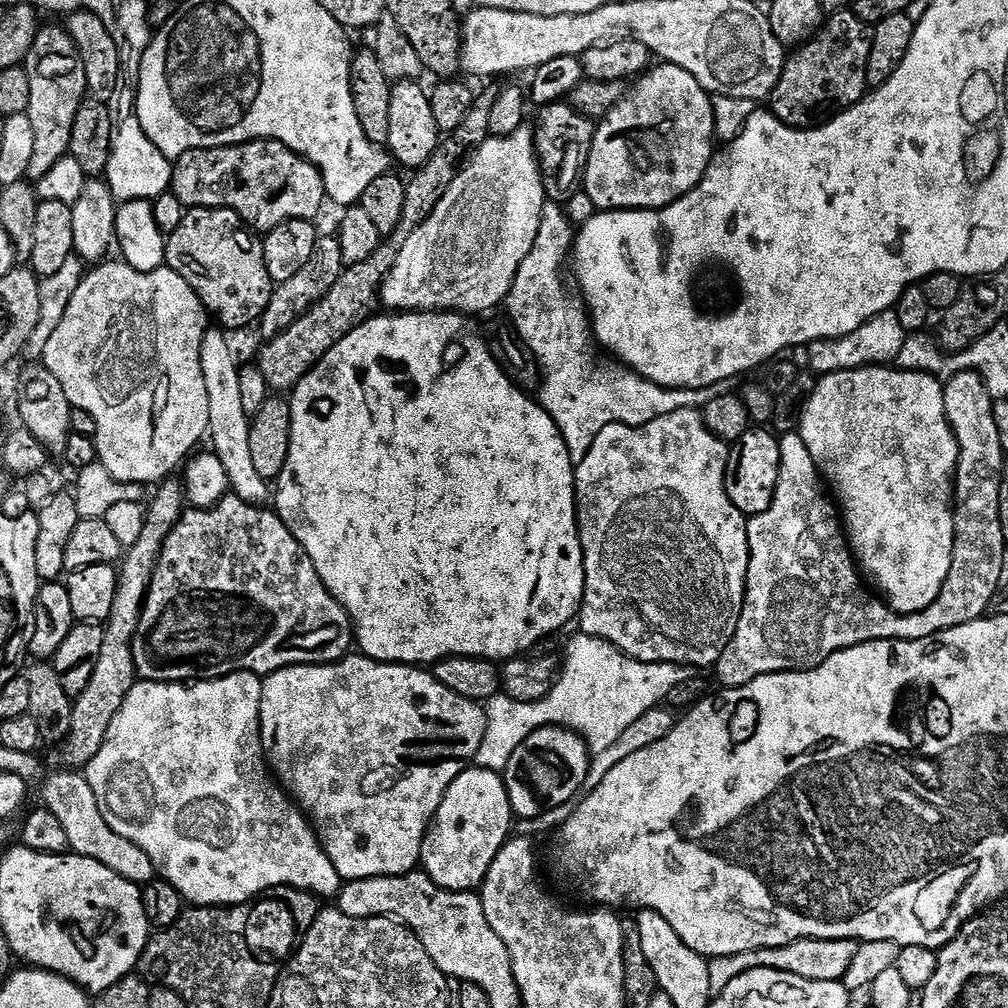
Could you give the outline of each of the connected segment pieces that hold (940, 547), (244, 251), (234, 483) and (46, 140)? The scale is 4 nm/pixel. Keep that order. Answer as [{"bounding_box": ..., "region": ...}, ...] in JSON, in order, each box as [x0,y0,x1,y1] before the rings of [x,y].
[{"bounding_box":[798,366,960,616],"region":[[[873,366],[831,372],[815,381],[816,389],[809,394],[808,401],[804,404],[804,413],[800,416],[800,425],[798,425],[802,442],[806,442],[806,450],[810,450],[810,458],[814,458],[821,477],[827,481],[830,488],[830,483],[832,483],[831,491],[834,493],[835,503],[842,513],[842,524],[846,529],[848,543],[859,571],[869,581],[872,579],[880,587],[879,595],[883,597],[889,608],[893,608],[901,616],[926,610],[926,606],[930,606],[930,602],[934,602],[934,598],[938,598],[938,594],[946,582],[946,574],[950,574],[950,562],[954,558],[954,542],[956,541],[954,485],[960,447],[956,441],[954,430],[946,418],[944,384],[936,380],[939,379],[931,372],[907,372],[895,366]]]},{"bounding_box":[164,208,272,329],"region":[[[190,208],[182,218],[182,226],[167,237],[164,245],[164,258],[167,267],[173,268],[198,294],[201,304],[209,313],[216,315],[215,323],[221,329],[248,328],[259,321],[260,315],[270,306],[272,289],[270,270],[266,270],[264,242],[259,235],[246,227],[244,219],[229,208]]]},{"bounding_box":[202,326,270,506],"region":[[[212,326],[205,331],[202,342],[202,378],[206,378],[206,394],[210,398],[210,448],[226,469],[229,489],[246,503],[260,506],[267,496],[269,499],[270,484],[258,474],[250,455],[250,418],[242,407],[241,365],[236,364],[232,344],[223,335],[227,336],[219,327]]]},{"bounding_box":[26,27,89,182],"region":[[[41,27],[34,38],[26,67],[30,78],[30,106],[27,114],[34,125],[34,155],[30,157],[27,179],[35,182],[54,170],[54,162],[68,155],[74,117],[78,114],[78,106],[82,106],[89,95],[89,90],[84,60],[80,57],[80,49],[68,35],[67,27]]]}]

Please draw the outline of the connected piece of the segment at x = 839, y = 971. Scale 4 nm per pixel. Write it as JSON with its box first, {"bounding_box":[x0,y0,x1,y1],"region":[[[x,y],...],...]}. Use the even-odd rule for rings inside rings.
{"bounding_box":[708,940,861,994],"region":[[[795,940],[786,946],[777,948],[763,948],[757,952],[734,954],[733,956],[717,956],[708,960],[710,990],[713,994],[718,994],[722,990],[726,990],[726,986],[730,986],[730,982],[734,982],[734,978],[755,968],[773,968],[818,982],[843,981],[844,975],[851,970],[860,948],[861,945],[854,940]]]}

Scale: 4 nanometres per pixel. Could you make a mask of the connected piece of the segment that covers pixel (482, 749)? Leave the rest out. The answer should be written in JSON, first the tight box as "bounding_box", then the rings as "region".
{"bounding_box":[474,634,690,773],"region":[[[576,634],[562,656],[562,667],[556,683],[538,702],[517,704],[501,694],[487,701],[488,721],[484,727],[482,746],[478,746],[474,764],[503,773],[530,734],[539,728],[569,728],[584,738],[589,753],[607,750],[618,741],[624,730],[638,721],[642,714],[663,705],[670,690],[690,678],[687,667],[678,664],[647,664],[619,652],[601,636]]]}

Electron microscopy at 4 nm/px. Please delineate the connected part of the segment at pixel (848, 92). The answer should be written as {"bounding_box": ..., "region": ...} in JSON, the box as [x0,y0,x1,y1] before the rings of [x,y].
{"bounding_box":[770,11,871,130],"region":[[[855,11],[831,13],[819,31],[785,59],[778,86],[770,97],[772,115],[791,128],[803,130],[827,121],[837,112],[853,108],[869,91],[866,62],[871,45],[869,25],[863,24]]]}

